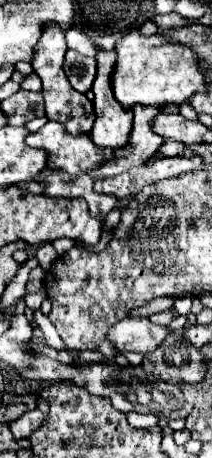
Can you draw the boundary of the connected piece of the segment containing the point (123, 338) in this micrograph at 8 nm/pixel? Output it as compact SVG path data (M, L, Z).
M124 318L108 330L108 340L116 346L116 350L132 350L132 352L154 352L162 340L166 338L166 328L152 324L148 318Z

